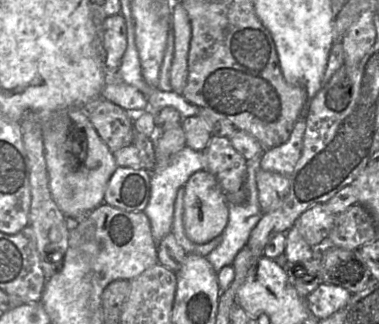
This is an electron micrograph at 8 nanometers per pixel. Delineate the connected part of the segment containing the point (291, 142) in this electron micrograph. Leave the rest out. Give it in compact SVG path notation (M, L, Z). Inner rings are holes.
M300 117L284 144L265 149L257 160L257 168L290 176L301 156L305 130L306 121L304 117Z

